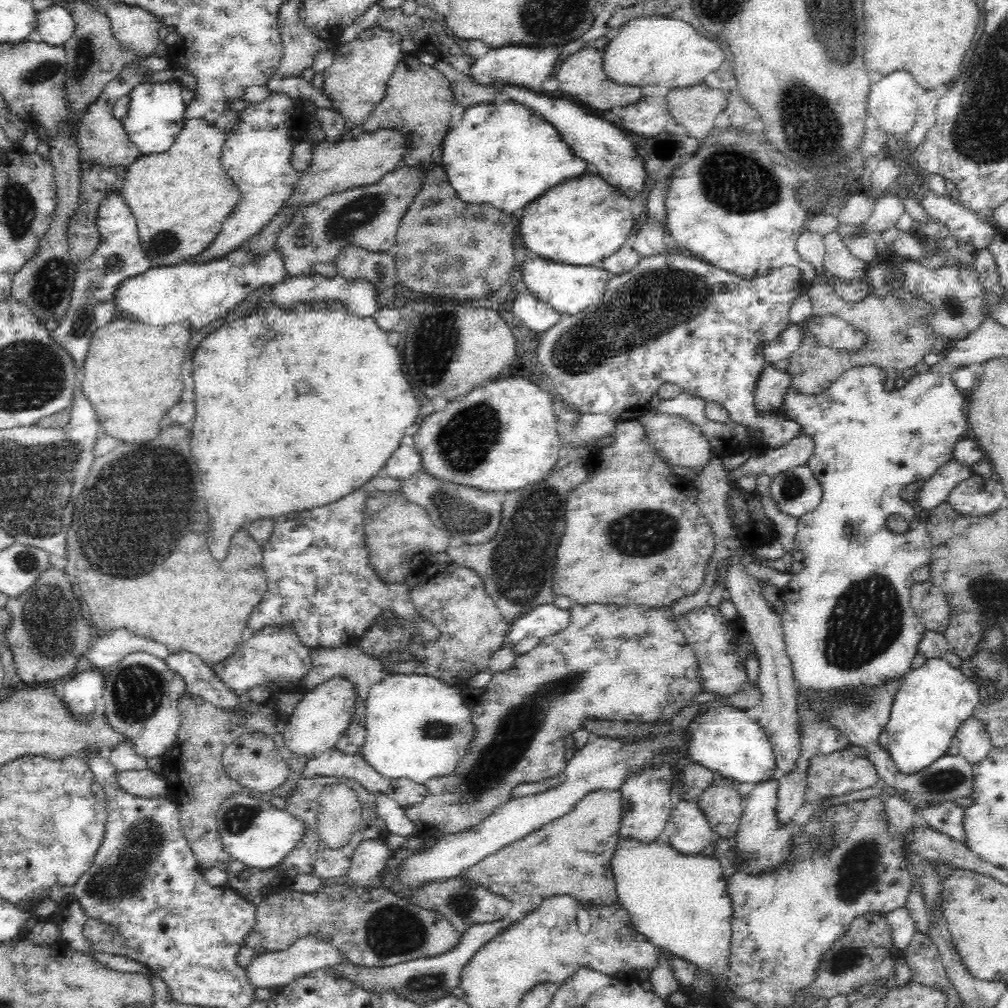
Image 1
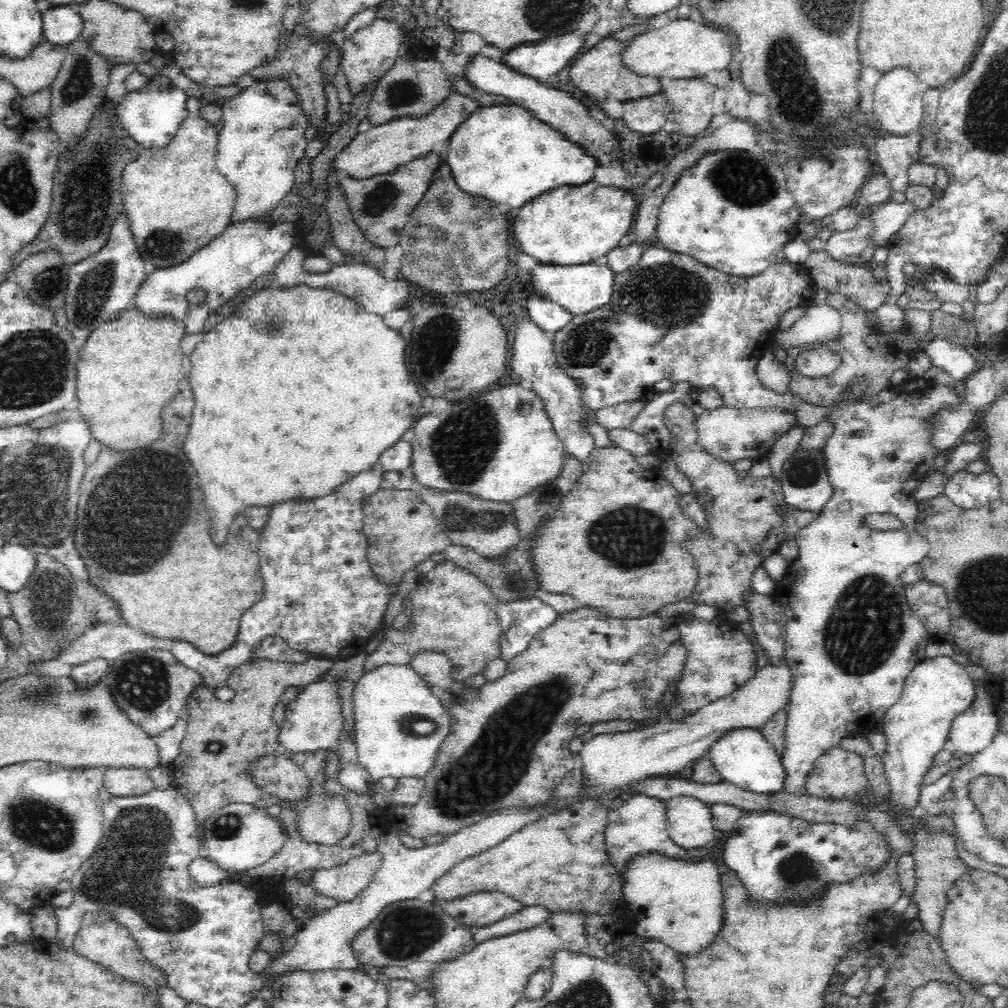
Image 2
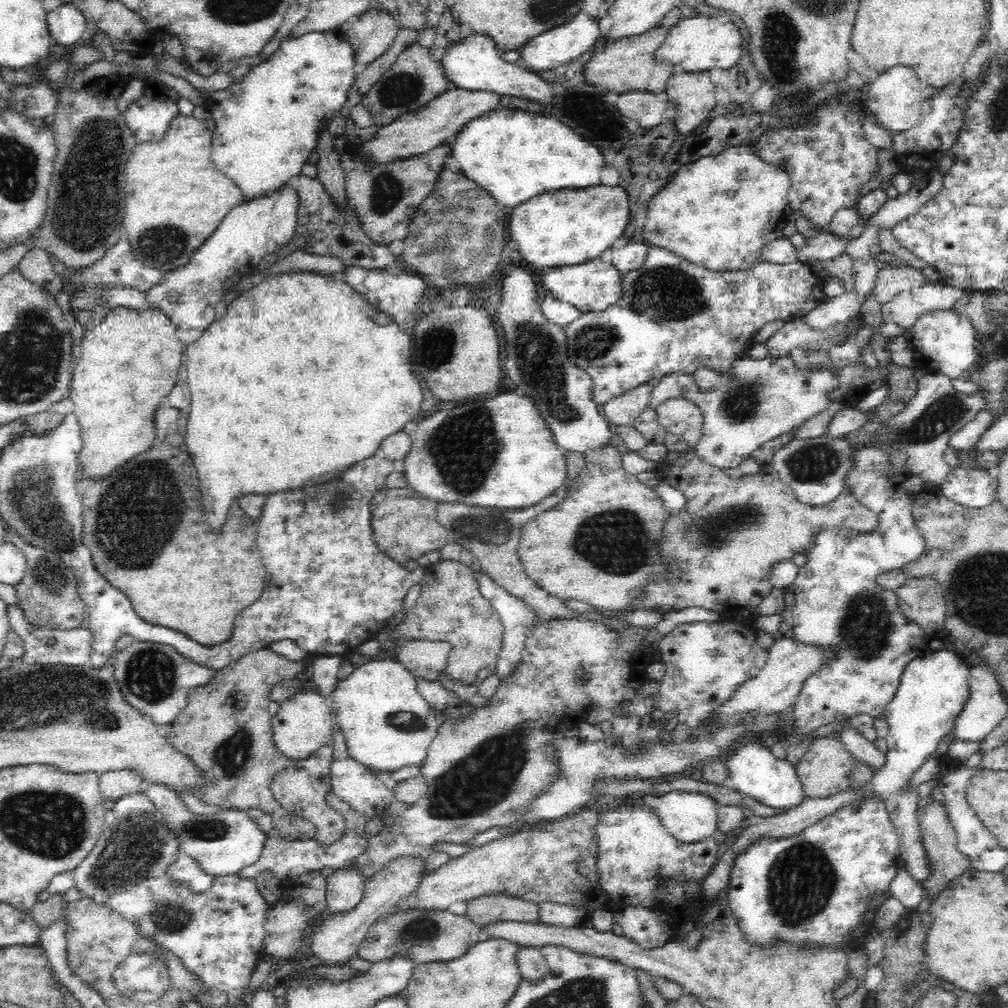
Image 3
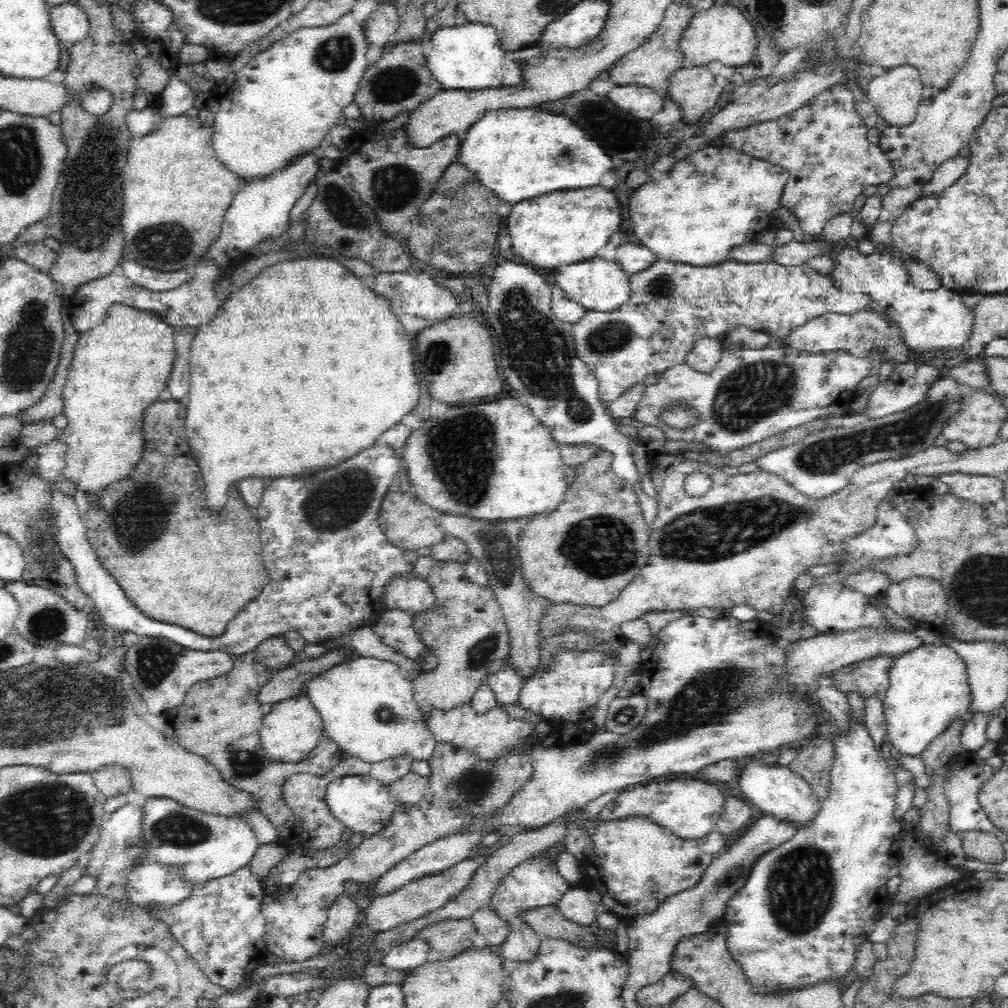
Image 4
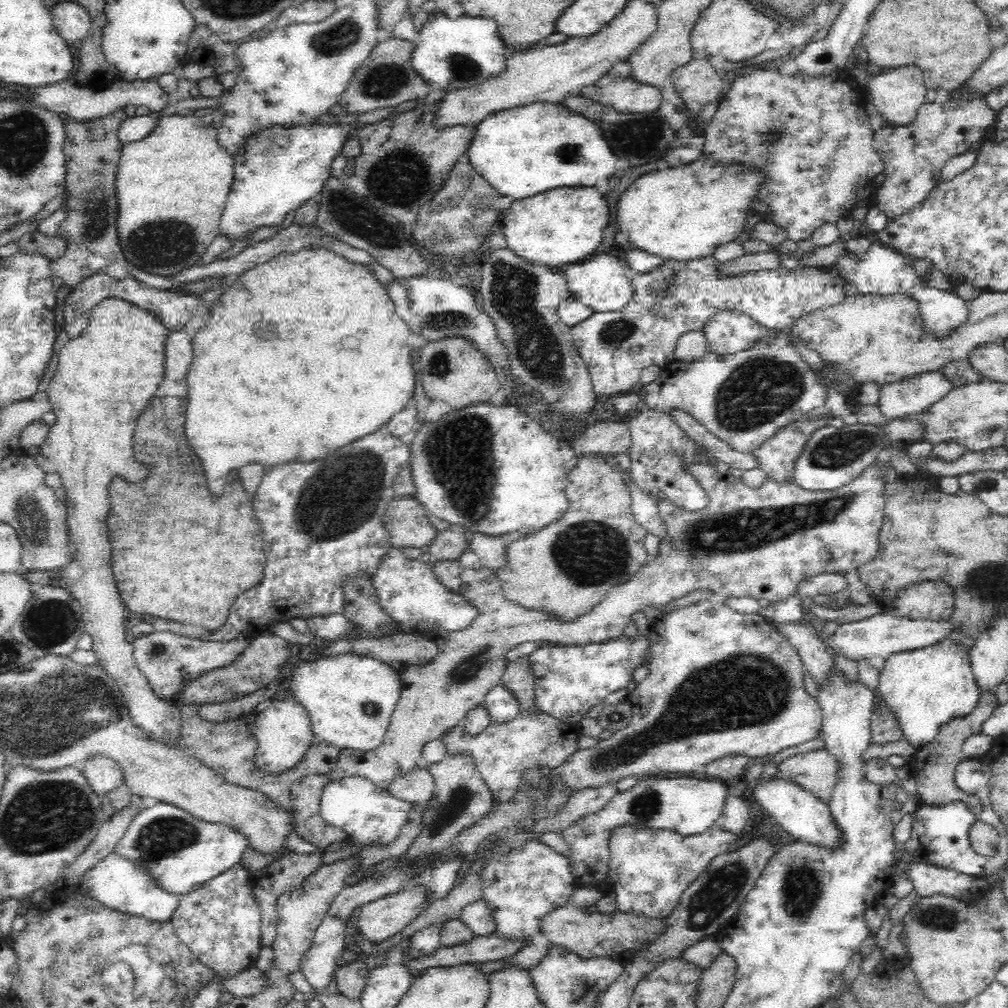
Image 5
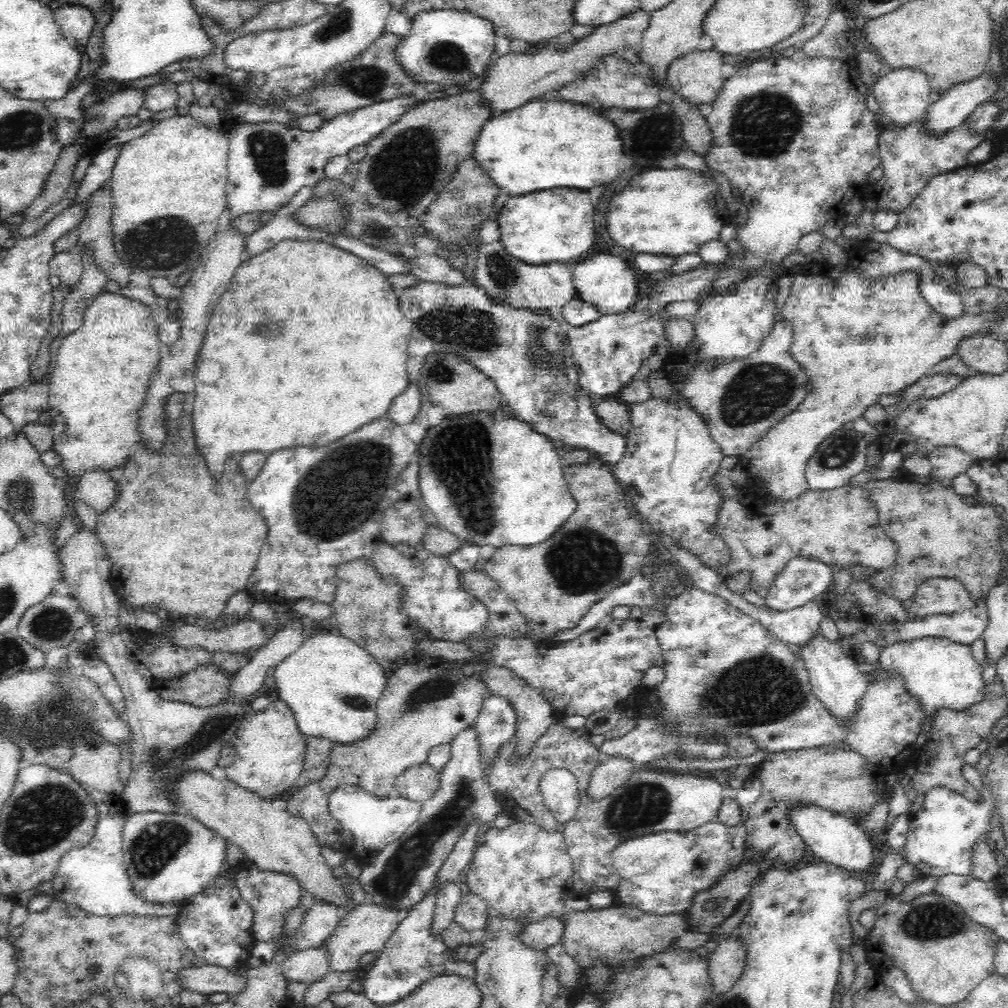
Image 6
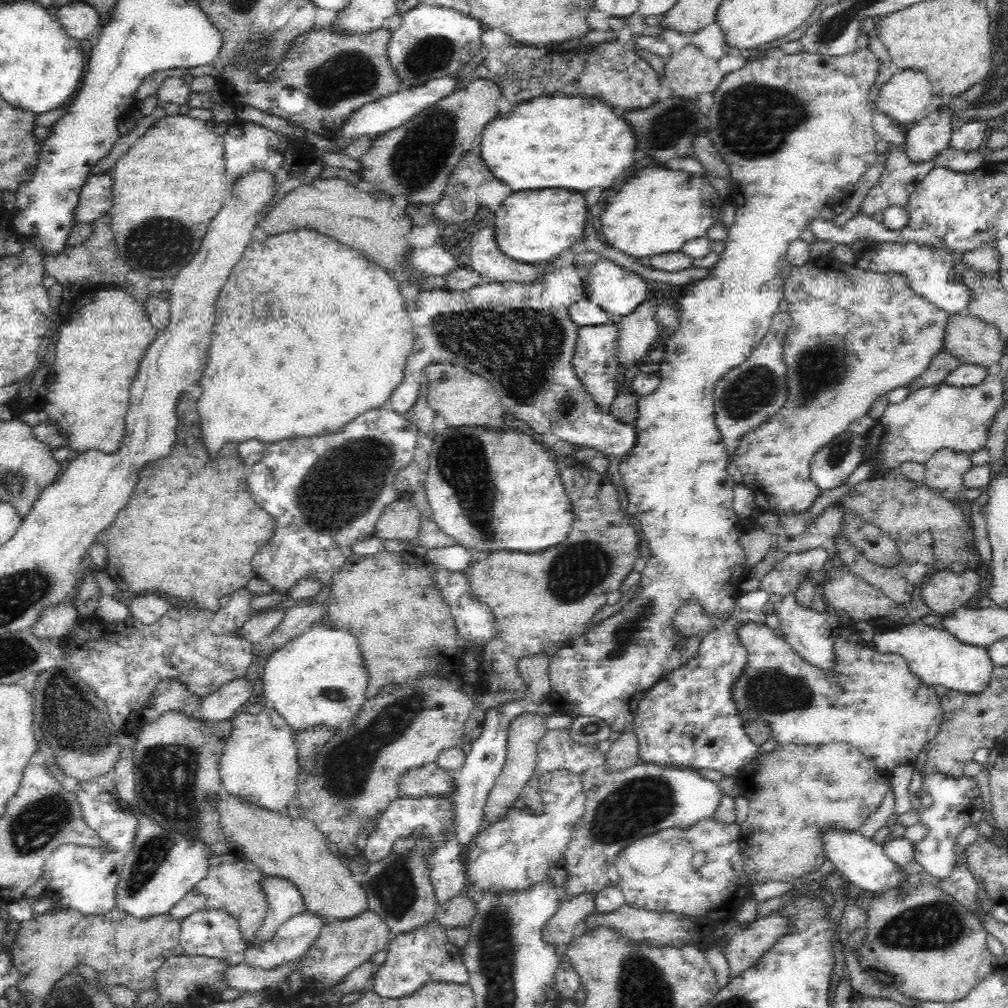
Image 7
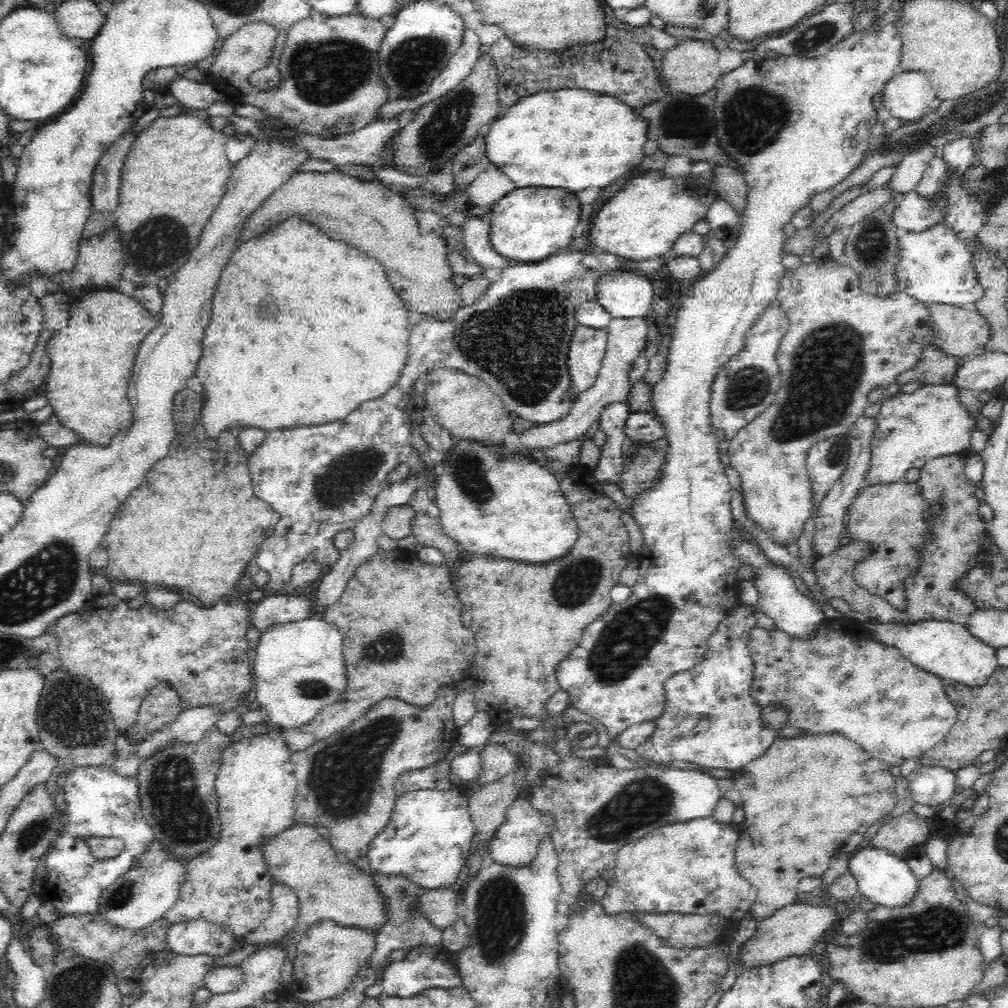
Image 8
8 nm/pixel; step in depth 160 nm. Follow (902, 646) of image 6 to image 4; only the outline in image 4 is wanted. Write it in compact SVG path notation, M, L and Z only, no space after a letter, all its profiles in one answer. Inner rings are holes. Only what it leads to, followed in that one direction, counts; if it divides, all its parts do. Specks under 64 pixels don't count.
M930 644L894 657L883 707L887 737L900 754L918 756L951 722L964 718L972 702L963 659L950 645Z

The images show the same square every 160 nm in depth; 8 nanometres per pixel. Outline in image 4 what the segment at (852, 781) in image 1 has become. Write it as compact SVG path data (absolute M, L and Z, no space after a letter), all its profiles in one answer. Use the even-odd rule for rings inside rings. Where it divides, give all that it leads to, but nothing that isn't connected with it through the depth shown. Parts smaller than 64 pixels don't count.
M814 735L801 744L796 758L787 767L803 778L811 786L816 798L823 801L828 796L833 758L831 741Z

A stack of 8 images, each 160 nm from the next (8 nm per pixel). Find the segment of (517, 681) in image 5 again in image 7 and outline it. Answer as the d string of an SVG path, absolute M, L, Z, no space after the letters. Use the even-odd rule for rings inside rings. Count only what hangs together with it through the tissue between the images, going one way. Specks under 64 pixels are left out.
M528 710L522 716L511 720L507 726L507 756L502 772L498 775L494 786L488 793L484 808L483 820L485 825L500 822L508 810L518 804L517 798L530 777L534 774L537 757L537 745L540 739L548 732L543 725L543 718L531 714Z

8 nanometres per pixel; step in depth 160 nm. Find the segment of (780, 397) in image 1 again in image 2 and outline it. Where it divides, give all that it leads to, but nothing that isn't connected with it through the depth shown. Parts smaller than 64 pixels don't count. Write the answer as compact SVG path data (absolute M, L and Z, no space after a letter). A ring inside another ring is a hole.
M764 351L758 360L755 371L760 379L760 383L765 388L786 394L789 392L790 373L782 361L774 357L773 351Z

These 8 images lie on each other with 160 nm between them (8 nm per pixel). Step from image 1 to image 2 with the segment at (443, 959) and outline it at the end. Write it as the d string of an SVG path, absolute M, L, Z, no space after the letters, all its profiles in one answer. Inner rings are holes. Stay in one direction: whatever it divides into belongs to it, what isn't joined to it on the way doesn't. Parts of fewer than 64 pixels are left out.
M542 905L524 907L509 918L504 918L488 927L475 929L474 944L537 928L551 917L552 911Z

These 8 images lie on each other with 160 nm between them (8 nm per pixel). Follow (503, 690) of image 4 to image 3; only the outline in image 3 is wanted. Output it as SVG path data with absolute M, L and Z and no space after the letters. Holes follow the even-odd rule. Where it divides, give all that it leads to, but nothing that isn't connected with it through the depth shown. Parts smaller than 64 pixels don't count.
M481 568L473 573L479 592L491 602L503 622L502 651L494 664L494 673L500 679L508 678L521 660L533 613L522 601L504 592Z

